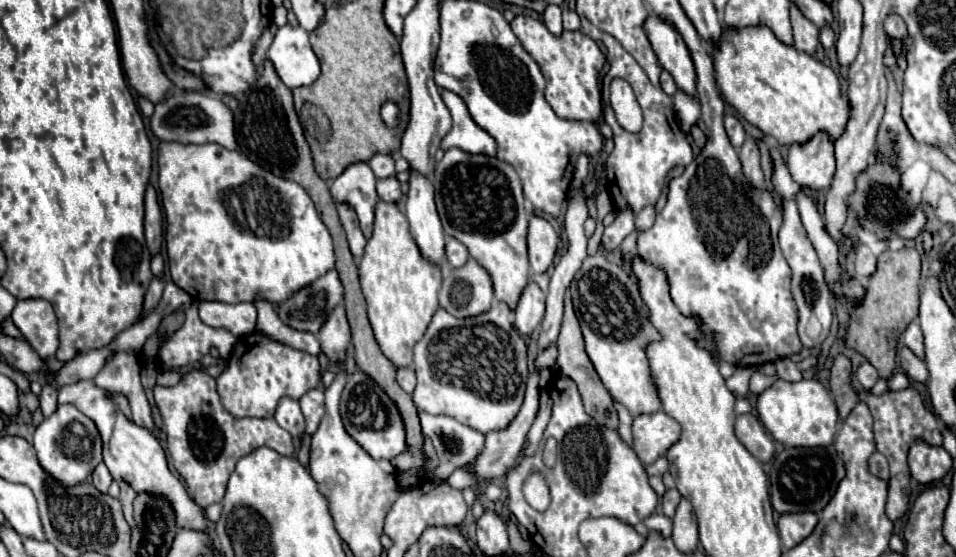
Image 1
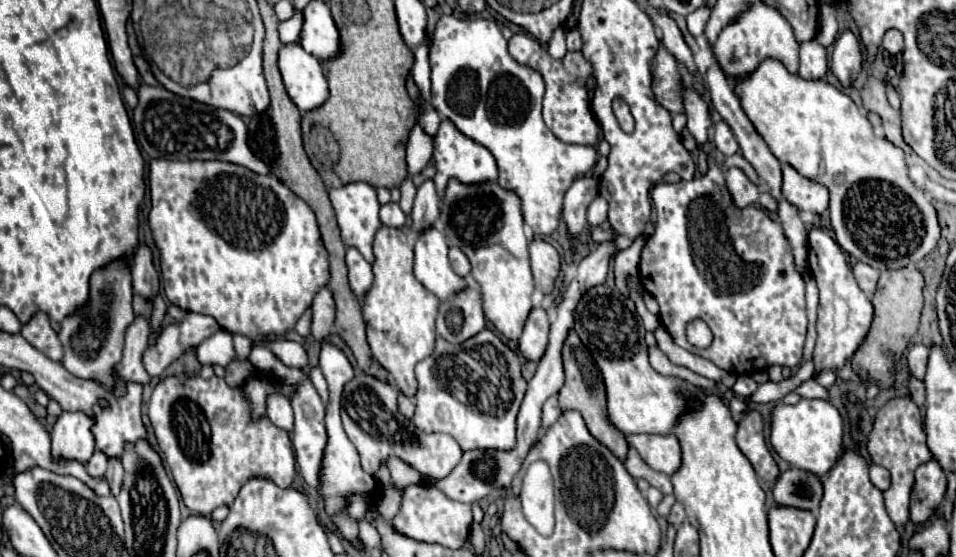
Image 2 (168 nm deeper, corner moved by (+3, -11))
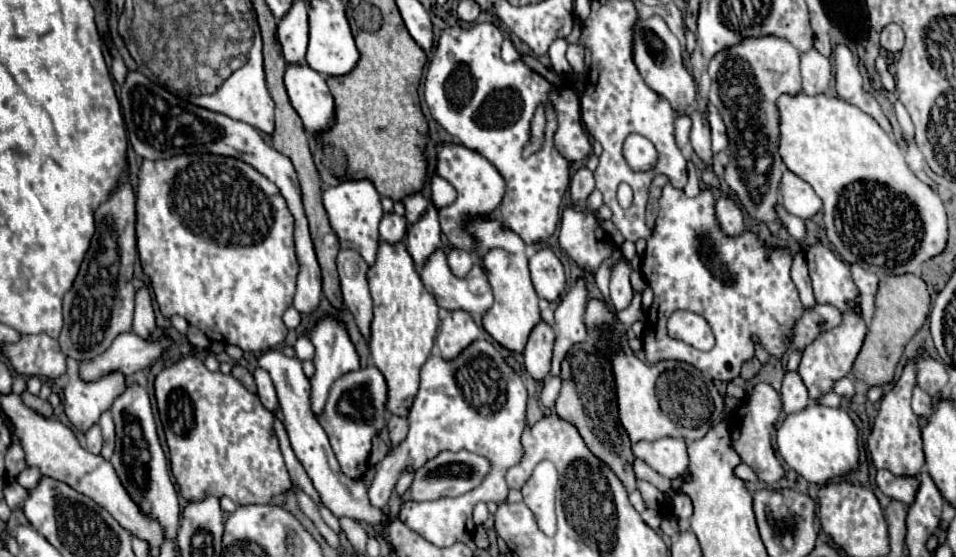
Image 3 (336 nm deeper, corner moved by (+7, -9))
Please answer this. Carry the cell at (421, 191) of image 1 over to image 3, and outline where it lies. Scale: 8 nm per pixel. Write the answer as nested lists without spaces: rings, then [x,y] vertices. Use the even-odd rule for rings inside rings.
[[[437,249],[429,255],[427,263],[423,267],[419,267],[419,277],[425,285],[425,289],[435,297],[437,305],[443,309],[449,309],[449,311],[463,309],[463,311],[469,311],[473,317],[481,317],[493,305],[493,293],[491,293],[491,285],[487,281],[485,271],[479,265],[473,265],[473,269],[469,271],[467,277],[463,277],[463,279],[455,277],[447,265],[443,249]]]

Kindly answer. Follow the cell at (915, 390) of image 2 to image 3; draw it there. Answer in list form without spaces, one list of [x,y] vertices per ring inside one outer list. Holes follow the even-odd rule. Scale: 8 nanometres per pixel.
[[[921,387],[913,389],[913,411],[919,417],[929,417],[931,413],[931,395],[925,393]]]

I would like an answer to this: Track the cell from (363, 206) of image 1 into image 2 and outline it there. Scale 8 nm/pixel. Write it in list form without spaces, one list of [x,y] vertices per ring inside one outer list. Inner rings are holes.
[[[347,183],[343,187],[337,189],[329,189],[329,199],[331,205],[335,209],[337,215],[337,223],[341,229],[341,239],[347,247],[355,247],[369,263],[375,261],[373,257],[373,237],[377,233],[377,229],[381,227],[379,221],[379,201],[377,201],[377,193],[375,187],[371,187],[369,183]]]

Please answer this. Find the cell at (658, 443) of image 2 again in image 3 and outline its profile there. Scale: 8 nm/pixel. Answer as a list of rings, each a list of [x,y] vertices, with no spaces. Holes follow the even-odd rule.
[[[665,437],[657,441],[639,441],[631,449],[635,457],[649,463],[657,473],[667,479],[675,479],[687,471],[689,459],[683,439]]]

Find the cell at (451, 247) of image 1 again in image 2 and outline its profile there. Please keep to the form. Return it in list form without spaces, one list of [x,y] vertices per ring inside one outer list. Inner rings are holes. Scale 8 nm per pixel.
[[[451,247],[449,249],[449,261],[451,261],[451,267],[453,267],[453,271],[457,275],[461,275],[461,277],[467,277],[469,275],[471,263],[469,263],[467,255],[459,247]]]

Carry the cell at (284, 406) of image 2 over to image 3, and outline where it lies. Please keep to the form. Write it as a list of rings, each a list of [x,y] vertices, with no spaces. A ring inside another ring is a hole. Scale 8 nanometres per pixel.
[[[257,367],[253,375],[255,375],[255,383],[257,383],[257,395],[263,403],[263,407],[269,409],[271,413],[275,413],[277,407],[279,407],[279,399],[277,399],[277,393],[275,393],[275,387],[273,387],[269,373]]]

